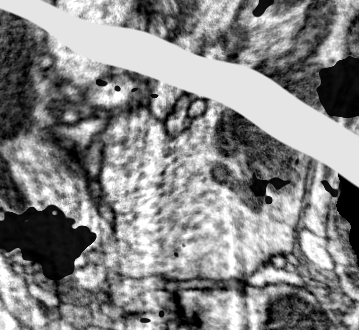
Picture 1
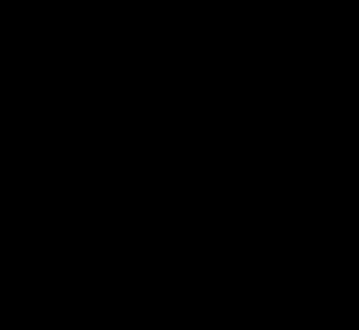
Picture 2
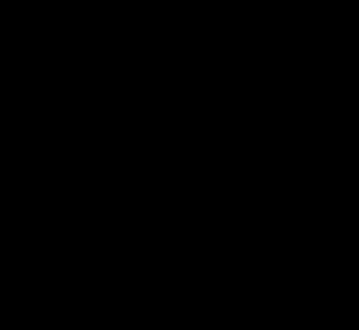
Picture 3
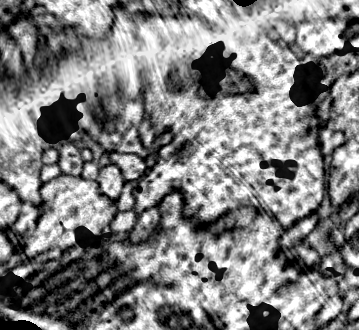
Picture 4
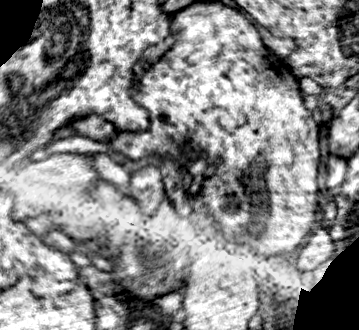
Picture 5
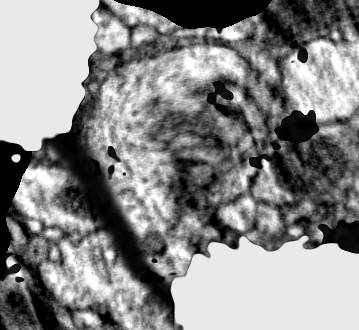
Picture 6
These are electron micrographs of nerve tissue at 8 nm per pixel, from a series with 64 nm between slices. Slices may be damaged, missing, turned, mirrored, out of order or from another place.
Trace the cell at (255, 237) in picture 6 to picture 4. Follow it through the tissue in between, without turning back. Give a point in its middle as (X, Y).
(125, 202)

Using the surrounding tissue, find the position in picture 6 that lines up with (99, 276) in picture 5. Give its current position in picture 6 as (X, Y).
(354, 195)

